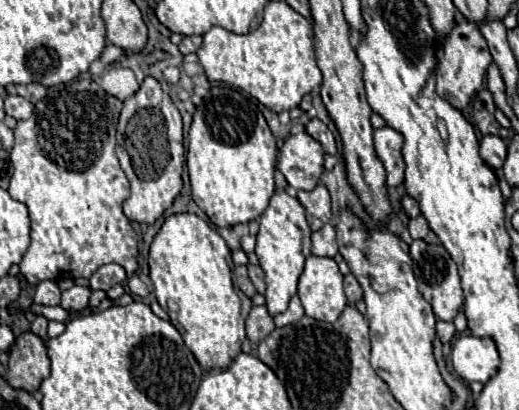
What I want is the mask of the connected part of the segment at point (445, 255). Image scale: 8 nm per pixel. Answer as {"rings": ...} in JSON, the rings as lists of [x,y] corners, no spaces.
{"rings":[[[413,240],[413,244],[409,246],[409,256],[413,260],[413,272],[419,284],[419,292],[433,306],[433,312],[439,320],[451,322],[465,302],[457,274],[457,264],[441,244],[429,244],[425,240]]]}

